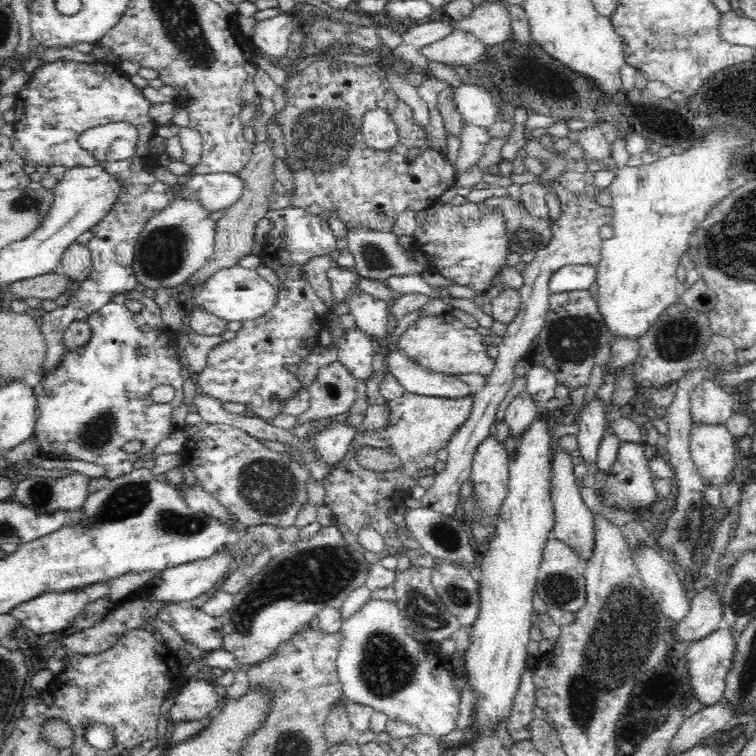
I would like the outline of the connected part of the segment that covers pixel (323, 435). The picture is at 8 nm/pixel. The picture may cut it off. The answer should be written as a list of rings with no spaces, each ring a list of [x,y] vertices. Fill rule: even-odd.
[[[332,421],[313,439],[313,452],[319,454],[319,460],[328,466],[337,466],[348,452],[350,443],[358,429],[350,427],[346,421]]]

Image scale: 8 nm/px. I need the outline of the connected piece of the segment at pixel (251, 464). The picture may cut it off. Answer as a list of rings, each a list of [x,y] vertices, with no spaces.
[[[209,424],[186,440],[181,453],[197,484],[247,527],[271,524],[288,528],[308,500],[306,481],[311,472],[298,456],[272,451],[258,438],[233,426]]]

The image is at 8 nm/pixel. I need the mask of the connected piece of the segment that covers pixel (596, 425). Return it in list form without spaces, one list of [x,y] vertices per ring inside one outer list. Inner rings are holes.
[[[592,398],[588,406],[581,410],[577,441],[580,451],[578,462],[587,466],[596,461],[600,440],[604,436],[604,406],[598,398]]]

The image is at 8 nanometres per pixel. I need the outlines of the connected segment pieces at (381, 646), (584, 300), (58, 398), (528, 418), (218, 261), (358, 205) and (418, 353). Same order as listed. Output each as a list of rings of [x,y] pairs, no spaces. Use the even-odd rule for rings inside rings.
[[[369,598],[354,614],[349,618],[344,619],[341,624],[341,641],[338,645],[337,652],[337,673],[339,681],[342,683],[343,694],[348,698],[348,702],[354,702],[366,706],[372,707],[378,712],[384,712],[388,716],[388,720],[394,720],[395,722],[406,722],[407,724],[416,726],[421,734],[438,738],[448,735],[451,731],[456,730],[456,721],[458,719],[458,707],[460,704],[461,693],[455,687],[455,679],[452,670],[449,666],[448,655],[443,655],[440,651],[434,649],[434,645],[431,642],[421,643],[413,638],[413,635],[408,635],[409,622],[400,615],[400,609],[396,601],[390,601],[388,599],[374,599]]]
[[[589,291],[554,292],[549,296],[549,312],[545,326],[532,341],[527,359],[531,364],[540,363],[554,372],[558,383],[567,386],[571,391],[585,388],[590,384],[590,374],[592,374],[592,368],[594,368],[594,356],[608,344],[609,336],[608,327],[598,313],[596,297],[592,297]]]
[[[130,290],[124,292],[123,294],[114,295],[110,302],[97,312],[94,312],[91,316],[85,319],[85,322],[90,326],[92,330],[92,336],[90,340],[86,342],[84,346],[76,348],[76,350],[66,351],[64,353],[62,362],[60,366],[48,371],[40,380],[40,384],[36,385],[34,388],[34,395],[36,395],[37,407],[35,414],[35,425],[34,432],[30,438],[36,440],[38,444],[39,454],[42,457],[50,458],[60,458],[62,460],[85,460],[86,462],[94,462],[94,464],[100,464],[104,467],[105,476],[109,479],[118,478],[128,474],[131,470],[134,470],[134,462],[140,458],[146,458],[153,456],[153,449],[158,444],[162,442],[164,438],[168,438],[172,432],[175,432],[176,427],[172,424],[170,419],[172,418],[172,410],[180,406],[184,400],[184,383],[188,378],[192,378],[194,374],[191,369],[187,366],[187,363],[183,360],[183,355],[181,351],[173,351],[172,344],[174,343],[174,338],[171,331],[164,325],[164,320],[162,319],[162,310],[156,305],[156,300],[144,296],[143,292],[137,292],[136,290]],[[126,300],[139,300],[144,305],[144,310],[141,312],[130,312],[126,308]],[[160,385],[168,385],[174,387],[176,394],[174,399],[168,404],[156,404],[152,401],[150,397],[151,392]],[[130,440],[141,440],[143,447],[141,450],[135,453],[127,453],[122,449],[125,442]]]
[[[525,390],[510,402],[505,411],[503,419],[509,426],[509,434],[517,441],[526,432],[526,428],[538,417],[535,403]]]
[[[270,140],[256,143],[249,163],[237,174],[243,182],[243,195],[230,206],[225,207],[224,216],[216,220],[214,254],[187,282],[194,290],[203,288],[203,285],[214,274],[240,265],[246,256],[252,255],[258,250],[254,239],[254,229],[269,209],[269,198],[276,182],[276,177],[274,177],[274,160],[276,157],[272,146],[273,143]]]
[[[338,61],[312,62],[288,81],[286,99],[285,108],[270,121],[276,120],[282,129],[287,166],[293,173],[295,191],[289,195],[289,206],[304,208],[310,214],[325,219],[341,220],[347,230],[356,228],[388,232],[393,230],[394,221],[401,212],[417,213],[431,207],[447,188],[453,187],[458,173],[452,162],[442,151],[430,148],[428,132],[413,119],[410,106],[392,91],[379,65],[358,67]],[[376,108],[387,110],[396,122],[399,139],[388,150],[369,147],[362,135],[362,116]]]
[[[452,315],[426,316],[418,318],[410,328],[399,336],[395,347],[398,347],[400,352],[419,364],[423,369],[452,376],[456,374],[482,374],[485,377],[493,371],[495,358],[492,359],[486,352],[487,346],[482,338],[483,336],[478,334],[476,330],[468,328],[464,322],[456,320]]]

